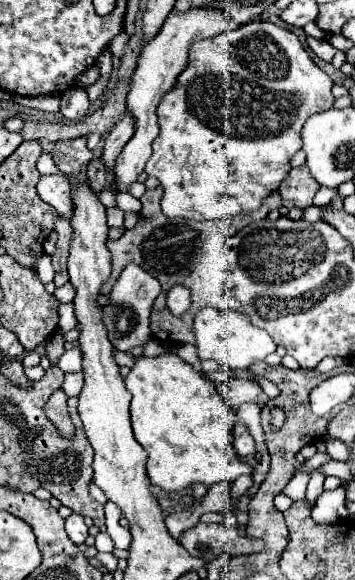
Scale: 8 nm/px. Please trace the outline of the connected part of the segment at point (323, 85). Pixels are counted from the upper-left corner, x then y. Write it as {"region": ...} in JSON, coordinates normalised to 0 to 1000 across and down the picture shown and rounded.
{"region":[[[713,36],[713,40],[690,40],[645,57],[594,64],[594,67],[572,67],[544,74],[544,81],[532,84],[532,109],[521,116],[521,122],[499,133],[499,143],[487,147],[487,157],[470,157],[470,164],[454,171],[448,184],[442,184],[442,198],[448,198],[448,233],[431,243],[431,267],[414,278],[408,295],[420,298],[420,305],[442,305],[454,312],[459,322],[459,343],[454,343],[454,360],[465,371],[476,374],[521,374],[521,378],[549,378],[549,381],[600,381],[600,378],[623,378],[623,374],[645,374],[645,371],[673,371],[685,364],[718,364],[735,357],[735,347],[763,336],[792,312],[814,302],[820,295],[820,271],[848,257],[848,222],[854,212],[899,191],[921,191],[938,184],[944,167],[932,164],[932,150],[938,140],[921,133],[921,126],[910,126],[882,102],[870,98],[870,91],[854,84],[854,78],[842,74],[837,60],[814,50],[780,47],[769,40],[752,36]]]}

